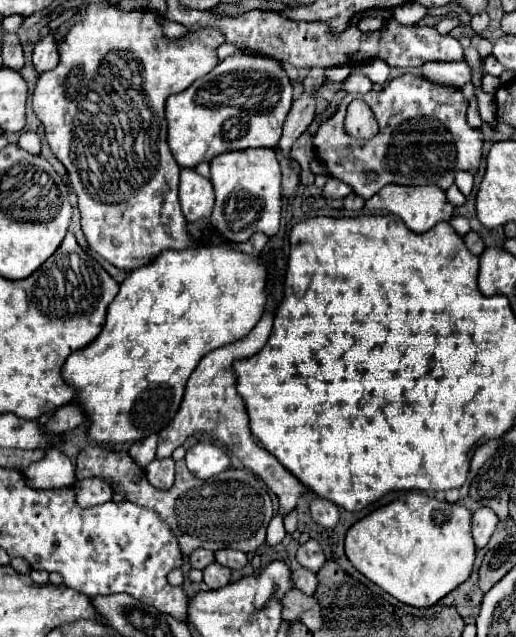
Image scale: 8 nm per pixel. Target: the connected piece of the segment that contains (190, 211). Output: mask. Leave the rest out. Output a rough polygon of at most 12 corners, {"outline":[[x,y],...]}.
{"outline":[[196,170],[180,172],[188,222],[206,220],[214,186]]}

